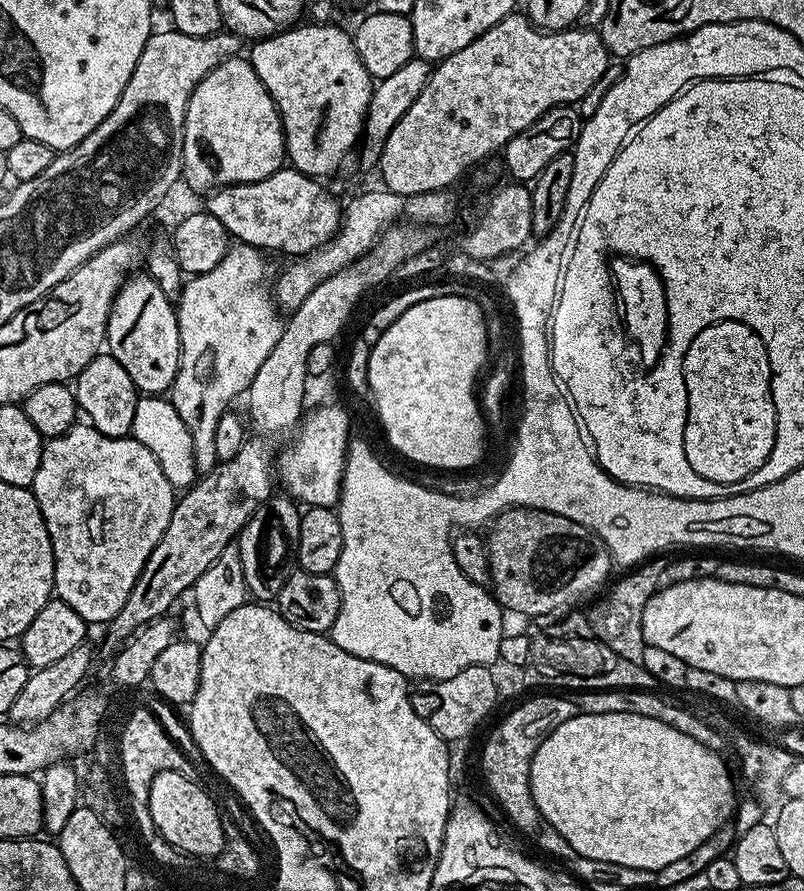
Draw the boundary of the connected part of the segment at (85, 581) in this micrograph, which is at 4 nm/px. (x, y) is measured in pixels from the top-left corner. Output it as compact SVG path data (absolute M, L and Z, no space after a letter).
M77 422L66 434L53 436L44 444L40 469L31 486L36 495L46 530L54 550L54 592L70 610L82 614L90 626L107 625L126 606L134 582L142 574L154 546L166 534L172 511L176 509L177 493L166 478L158 458L131 435L103 436L91 423Z

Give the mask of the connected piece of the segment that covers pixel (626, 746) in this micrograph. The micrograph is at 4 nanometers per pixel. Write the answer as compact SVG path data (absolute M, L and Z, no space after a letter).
M627 710L588 712L585 716L584 713L577 714L574 718L562 722L562 726L555 728L542 742L542 746L538 746L532 759L530 786L534 794L534 802L544 816L544 820L550 828L554 829L563 843L565 840L576 851L577 857L657 873L660 868L668 866L670 862L677 862L680 858L685 858L695 851L698 846L702 846L702 842L706 842L706 838L710 838L719 828L725 827L733 819L738 795L736 796L735 790L732 789L732 776L724 765L724 758L721 753L710 750L702 742L690 738L690 734L682 734L682 730L674 730L674 726L666 726L666 722L658 722L658 718L630 714Z

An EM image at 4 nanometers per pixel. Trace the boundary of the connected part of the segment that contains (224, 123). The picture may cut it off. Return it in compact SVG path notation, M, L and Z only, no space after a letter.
M247 59L224 60L190 94L190 102L184 115L184 166L183 183L188 183L196 192L222 188L230 184L258 182L274 174L286 160L284 150L284 124L274 98L262 86L258 74Z

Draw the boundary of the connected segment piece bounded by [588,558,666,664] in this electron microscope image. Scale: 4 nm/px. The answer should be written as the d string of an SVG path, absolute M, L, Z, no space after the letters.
M660 558L645 560L643 564L638 564L635 568L625 571L624 577L616 585L613 583L591 605L593 608L588 612L588 620L592 623L591 635L603 644L613 657L626 658L630 662L642 664L645 648L642 634L642 610L646 606L646 602L650 602L650 598L660 591L659 583L665 566L665 561Z

